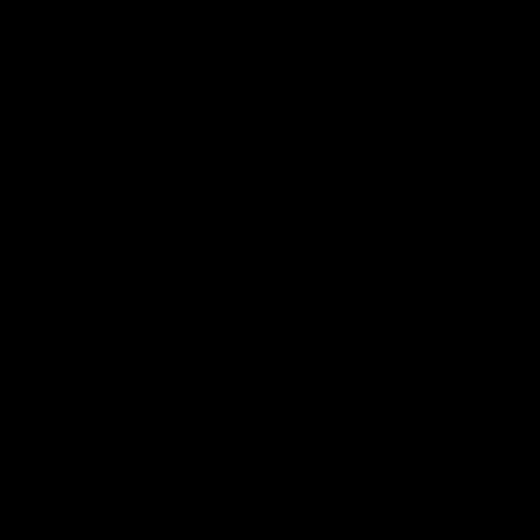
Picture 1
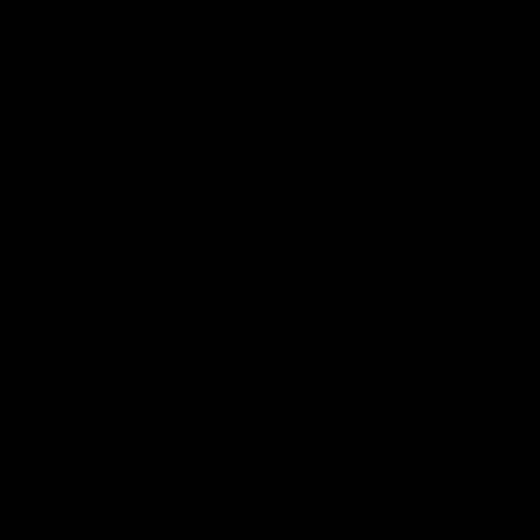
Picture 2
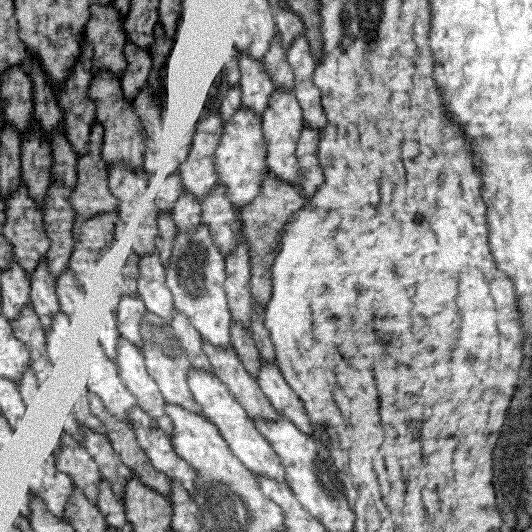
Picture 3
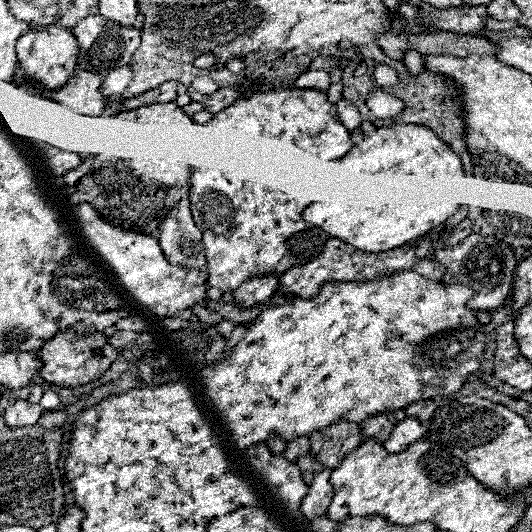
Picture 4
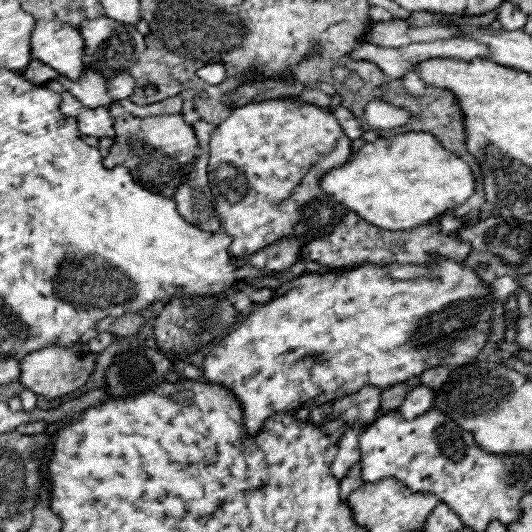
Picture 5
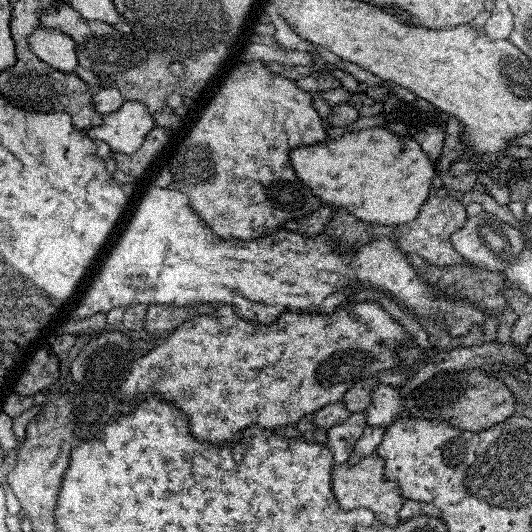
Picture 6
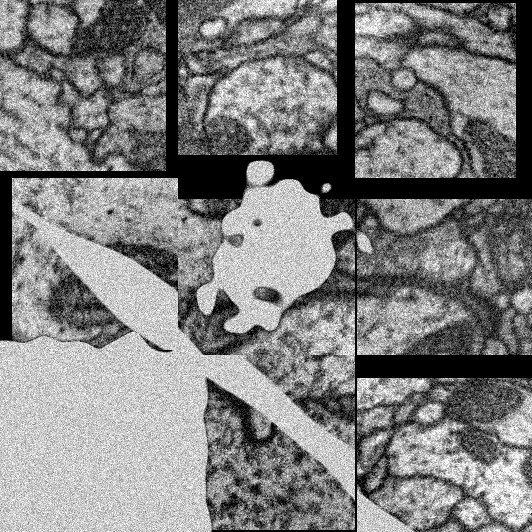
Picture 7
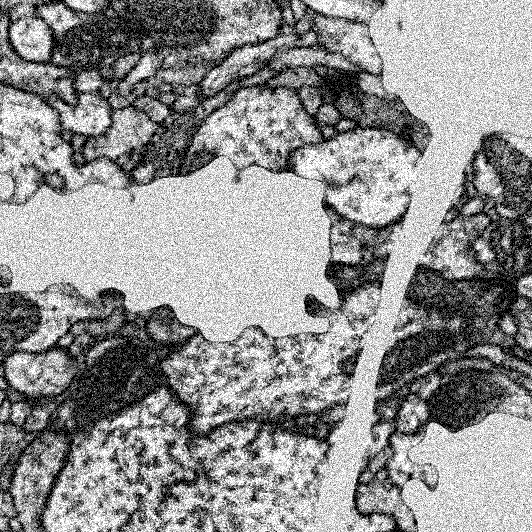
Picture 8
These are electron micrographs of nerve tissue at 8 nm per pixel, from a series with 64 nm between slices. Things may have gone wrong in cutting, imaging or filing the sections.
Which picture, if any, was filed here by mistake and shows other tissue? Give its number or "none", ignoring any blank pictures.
3

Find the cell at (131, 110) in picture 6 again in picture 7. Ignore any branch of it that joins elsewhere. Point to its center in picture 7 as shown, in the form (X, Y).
(88, 112)

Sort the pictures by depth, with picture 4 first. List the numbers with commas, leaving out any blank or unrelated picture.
4, 5, 7, 8, 6

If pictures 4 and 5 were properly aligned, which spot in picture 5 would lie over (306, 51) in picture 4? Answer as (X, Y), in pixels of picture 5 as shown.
(302, 69)

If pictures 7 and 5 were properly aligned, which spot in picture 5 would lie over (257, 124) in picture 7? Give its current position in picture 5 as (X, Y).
(255, 169)

